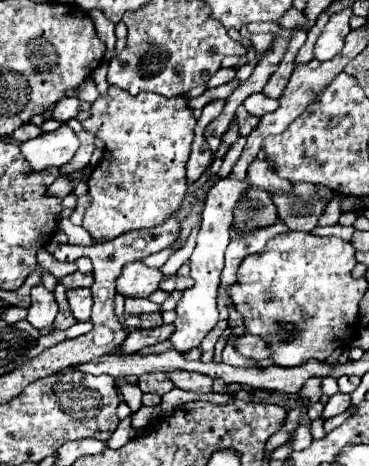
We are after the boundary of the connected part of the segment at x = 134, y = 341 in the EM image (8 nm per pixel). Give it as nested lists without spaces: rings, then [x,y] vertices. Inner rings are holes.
[[[163,324],[163,326],[151,328],[151,330],[143,330],[143,328],[131,330],[125,344],[121,344],[121,352],[127,352],[127,354],[139,352],[145,346],[153,346],[163,340],[169,340],[171,334],[173,334],[173,324]]]

